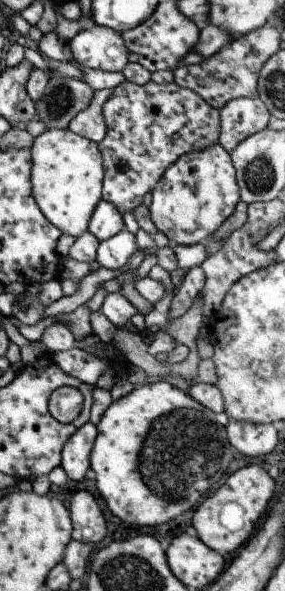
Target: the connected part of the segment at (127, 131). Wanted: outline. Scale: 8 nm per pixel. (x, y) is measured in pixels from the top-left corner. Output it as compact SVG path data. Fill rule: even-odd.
M124 79L111 90L110 96L101 104L101 111L106 132L97 144L102 155L104 171L100 199L113 204L121 215L131 212L142 203L143 195L153 189L167 166L179 156L205 150L218 143L220 132L218 111L205 103L194 91L179 87L174 82L158 84L149 80L138 86Z

